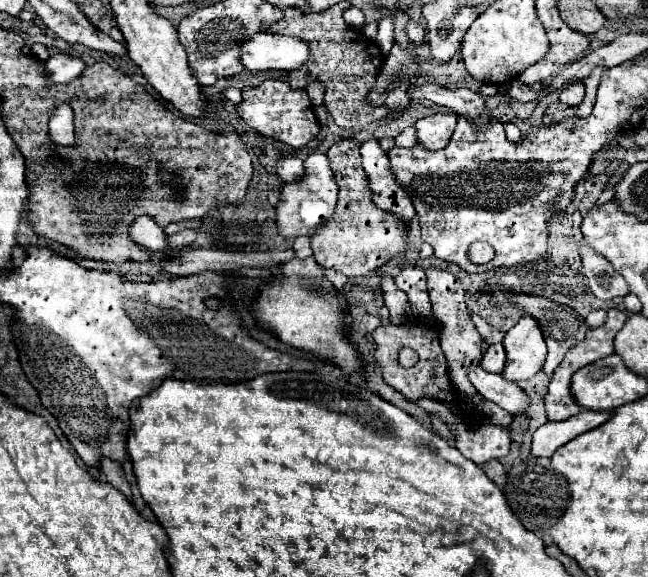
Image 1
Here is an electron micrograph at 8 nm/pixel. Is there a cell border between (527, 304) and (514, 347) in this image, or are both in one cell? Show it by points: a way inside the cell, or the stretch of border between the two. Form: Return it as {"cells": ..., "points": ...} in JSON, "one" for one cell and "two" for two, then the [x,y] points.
{"cells":"two","points":[[522,316],[529,316],[535,319],[545,338],[548,351],[542,369]]}

